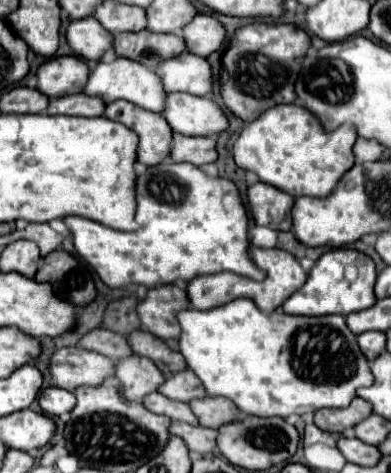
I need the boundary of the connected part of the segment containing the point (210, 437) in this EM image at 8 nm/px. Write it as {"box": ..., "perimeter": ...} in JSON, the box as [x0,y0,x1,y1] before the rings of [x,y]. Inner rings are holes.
{"box":[171,422,217,454],"perimeter":[[[173,422],[171,424],[171,434],[179,436],[185,440],[189,450],[195,450],[199,454],[211,454],[217,446],[217,430],[205,428],[205,426],[189,426],[185,422]]]}

